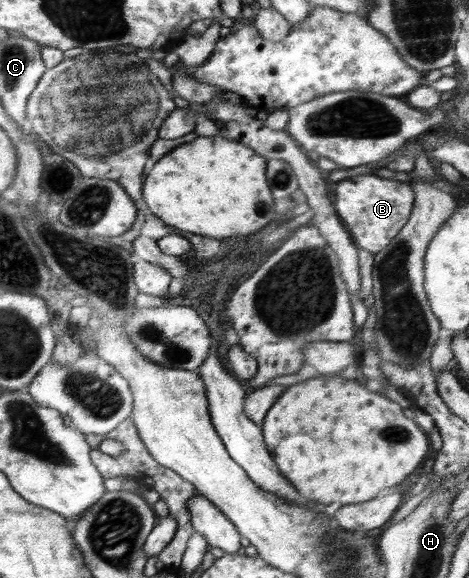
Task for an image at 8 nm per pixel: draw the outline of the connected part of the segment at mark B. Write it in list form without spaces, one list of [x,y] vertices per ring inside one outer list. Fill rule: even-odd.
[[[372,172],[343,179],[336,186],[335,212],[351,234],[355,245],[375,255],[401,231],[412,213],[412,185],[378,177]]]

